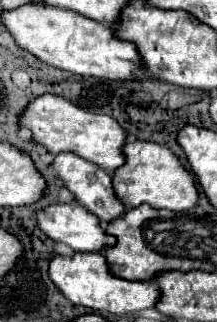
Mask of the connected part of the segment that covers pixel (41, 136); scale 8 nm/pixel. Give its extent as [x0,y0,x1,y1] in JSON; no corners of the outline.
[17,94,125,172]

